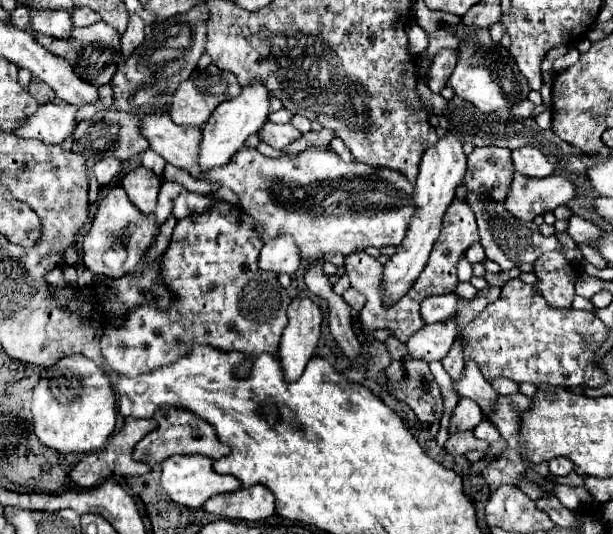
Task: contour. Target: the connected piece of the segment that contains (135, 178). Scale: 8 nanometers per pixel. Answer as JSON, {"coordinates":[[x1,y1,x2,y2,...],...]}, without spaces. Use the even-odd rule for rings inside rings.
{"coordinates":[[138,167,124,175,118,183,130,197,130,201,142,211,142,213,154,213,156,197,160,191,160,179,146,167]]}

